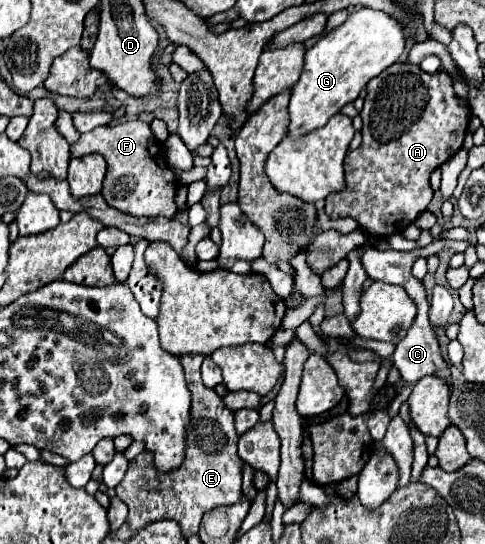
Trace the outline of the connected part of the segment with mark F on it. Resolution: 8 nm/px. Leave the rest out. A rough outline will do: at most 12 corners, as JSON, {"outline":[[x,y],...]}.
{"outline":[[146,122],[94,128],[72,156],[104,156],[108,206],[174,218],[176,178]]}

